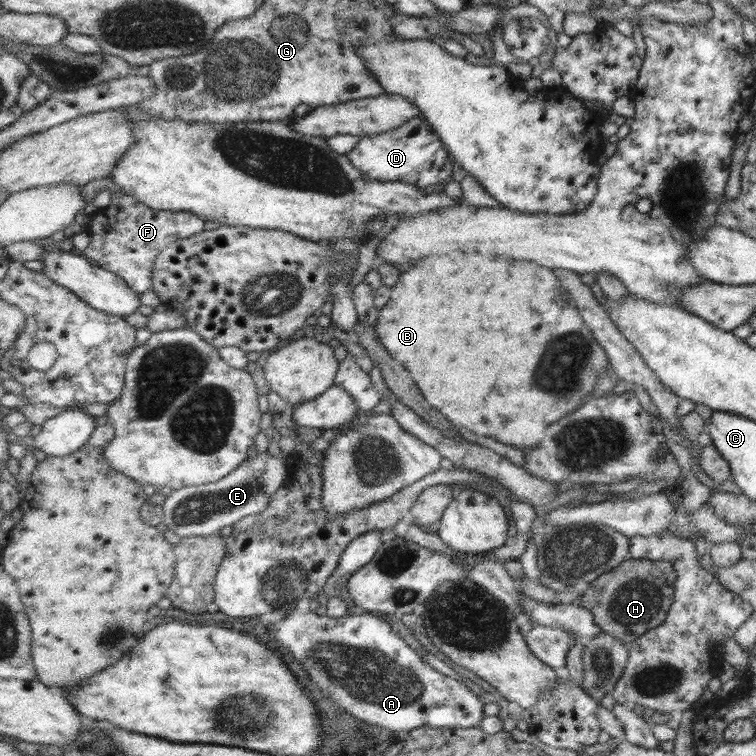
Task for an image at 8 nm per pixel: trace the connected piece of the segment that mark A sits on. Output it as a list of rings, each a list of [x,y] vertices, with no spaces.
[[[292,611],[283,620],[268,628],[269,635],[293,654],[303,664],[313,686],[326,692],[338,706],[353,717],[368,724],[389,730],[410,732],[424,726],[433,728],[471,728],[483,720],[483,702],[461,681],[445,676],[431,664],[423,661],[399,634],[391,630],[391,624],[366,612],[364,615],[348,614],[342,617],[305,614]]]

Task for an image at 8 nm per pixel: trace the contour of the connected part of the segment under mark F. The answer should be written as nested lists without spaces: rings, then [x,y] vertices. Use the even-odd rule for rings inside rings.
[[[125,193],[111,198],[107,207],[96,210],[88,227],[90,242],[84,250],[92,262],[122,276],[137,292],[153,286],[153,267],[157,256],[170,244],[195,236],[205,230],[205,219],[189,211],[167,211],[151,208],[137,197]]]

